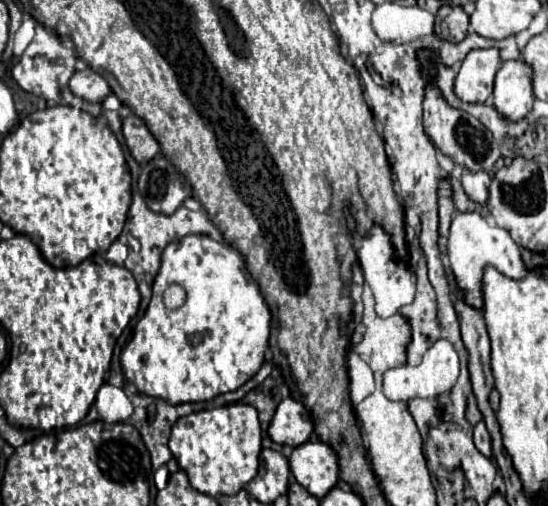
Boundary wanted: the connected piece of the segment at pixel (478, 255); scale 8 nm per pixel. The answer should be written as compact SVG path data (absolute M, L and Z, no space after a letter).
M455 213L451 221L451 231L447 239L447 257L455 281L463 293L463 301L473 309L483 309L483 271L485 267L495 267L509 279L523 279L527 277L527 267L521 259L517 243L505 233L501 227L489 225L479 213Z

